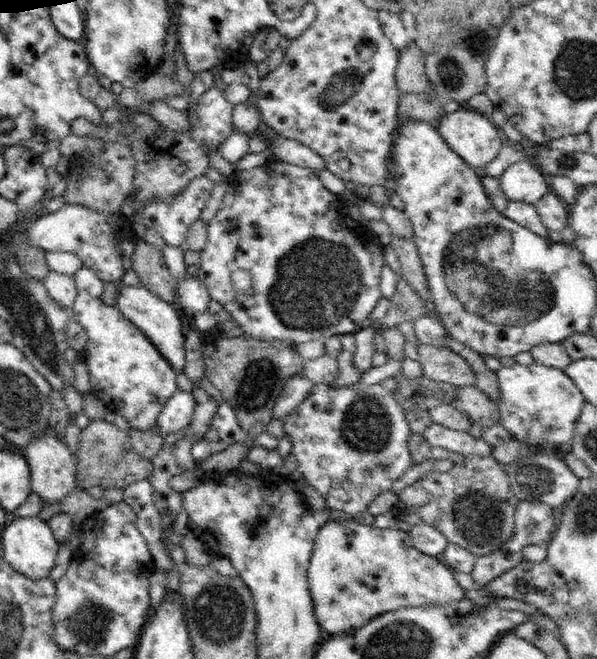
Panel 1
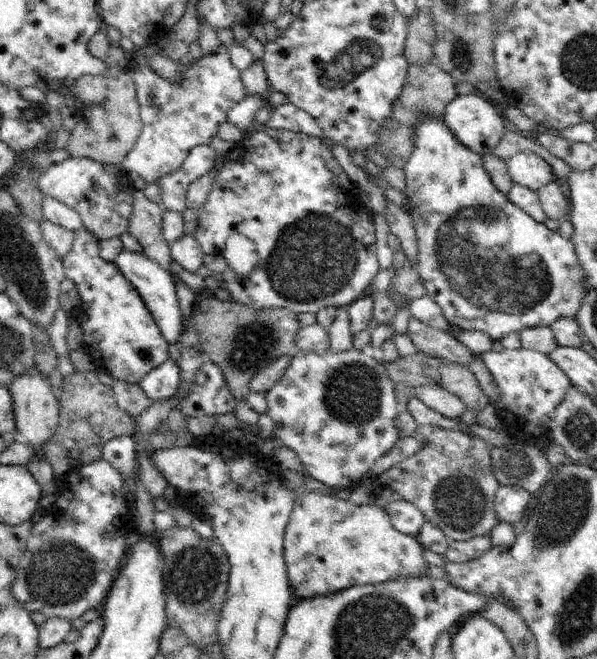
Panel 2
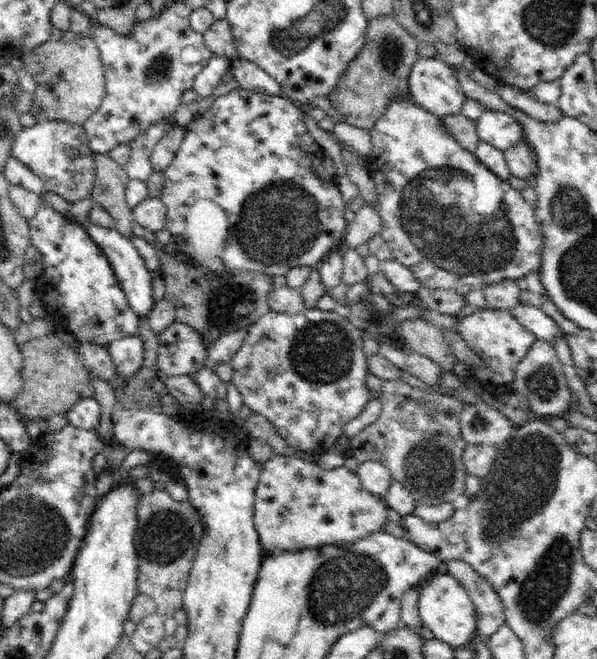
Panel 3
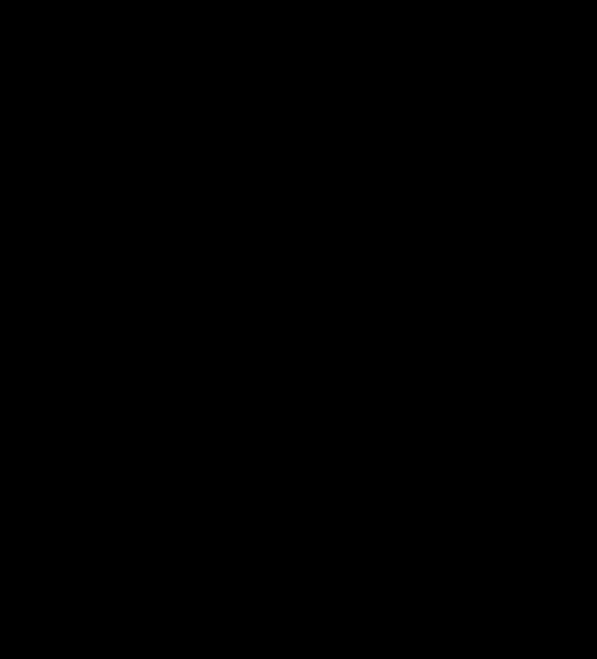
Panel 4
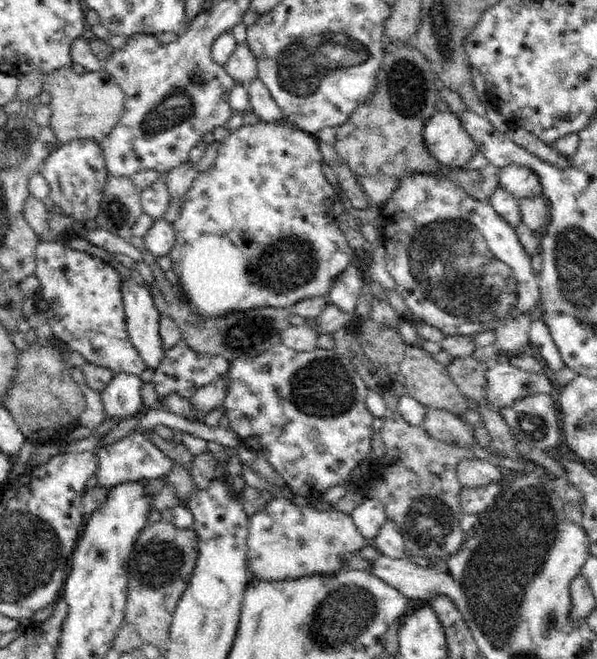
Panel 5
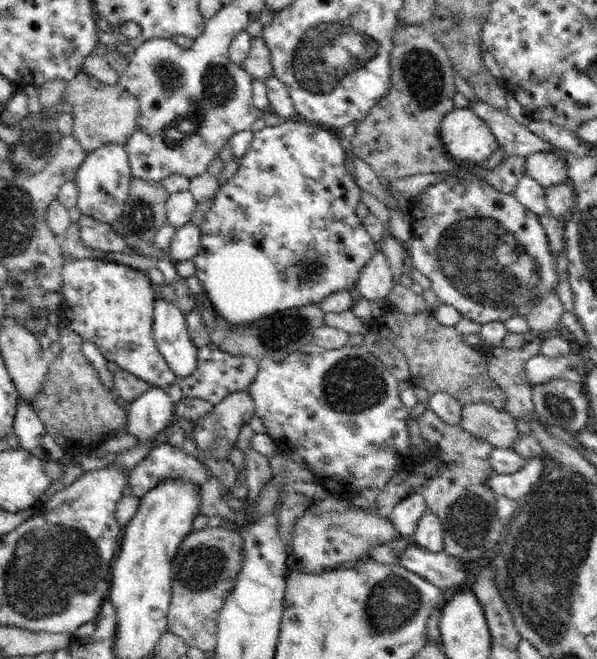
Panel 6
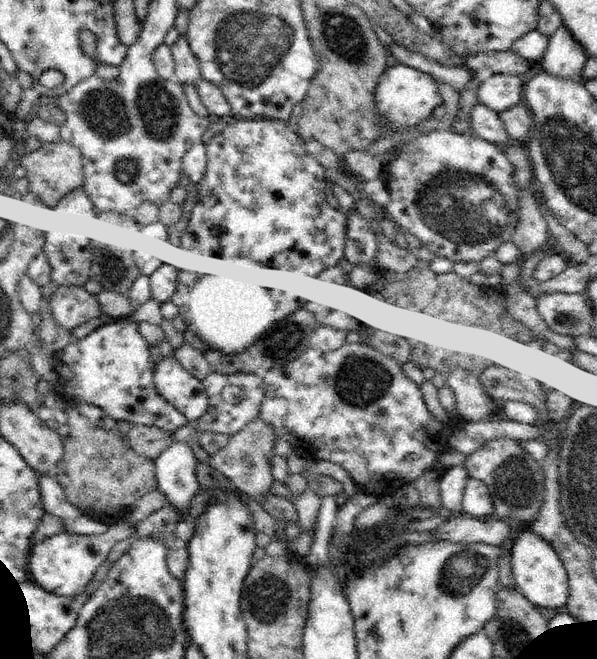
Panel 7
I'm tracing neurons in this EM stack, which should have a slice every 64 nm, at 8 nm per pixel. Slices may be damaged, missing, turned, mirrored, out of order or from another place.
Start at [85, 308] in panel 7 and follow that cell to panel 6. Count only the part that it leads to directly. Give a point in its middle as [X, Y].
[97, 236]

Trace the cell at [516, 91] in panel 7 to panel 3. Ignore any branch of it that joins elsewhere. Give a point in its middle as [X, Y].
[501, 130]

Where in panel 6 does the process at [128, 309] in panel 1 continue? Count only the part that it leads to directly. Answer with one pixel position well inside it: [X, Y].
[174, 343]

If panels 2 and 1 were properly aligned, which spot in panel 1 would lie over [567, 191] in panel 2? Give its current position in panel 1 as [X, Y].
[567, 202]

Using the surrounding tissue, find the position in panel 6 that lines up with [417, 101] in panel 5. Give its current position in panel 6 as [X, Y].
[436, 95]

